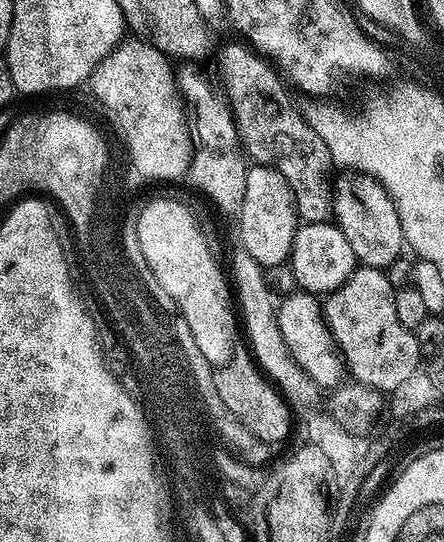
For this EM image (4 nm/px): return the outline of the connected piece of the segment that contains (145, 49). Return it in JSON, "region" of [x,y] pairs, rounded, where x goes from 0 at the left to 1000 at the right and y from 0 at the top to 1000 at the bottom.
{"region":[[[288,68],[273,77],[270,94],[216,133],[216,168],[270,214],[297,271],[437,271],[428,212],[396,157],[399,133],[385,122],[378,103],[342,81]]]}

